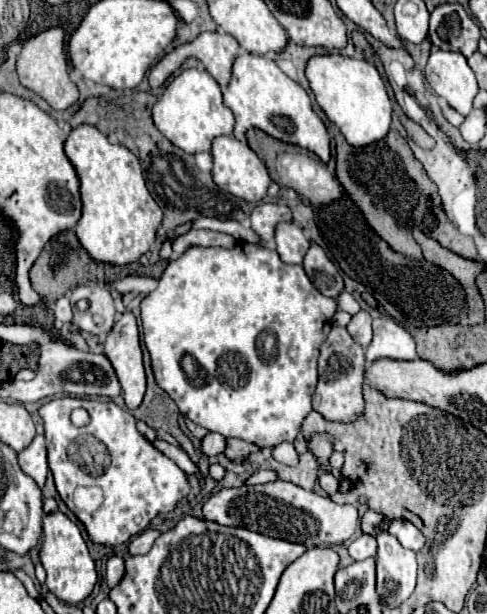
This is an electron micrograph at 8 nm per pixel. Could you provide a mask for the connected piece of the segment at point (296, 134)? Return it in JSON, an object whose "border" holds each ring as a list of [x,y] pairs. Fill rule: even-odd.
{"border":[[[249,52],[239,54],[233,62],[231,82],[223,92],[223,100],[225,106],[235,116],[235,130],[233,130],[235,138],[243,140],[249,128],[261,128],[269,136],[287,144],[297,144],[301,148],[307,148],[315,152],[323,162],[329,162],[331,142],[323,120],[313,112],[311,100],[303,90],[303,86],[291,80],[275,64],[275,60],[269,60],[267,56],[261,54],[249,54]]]}

